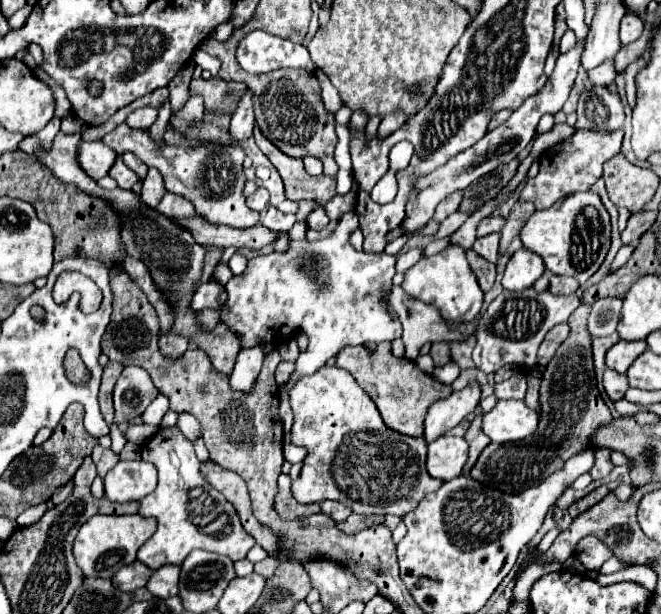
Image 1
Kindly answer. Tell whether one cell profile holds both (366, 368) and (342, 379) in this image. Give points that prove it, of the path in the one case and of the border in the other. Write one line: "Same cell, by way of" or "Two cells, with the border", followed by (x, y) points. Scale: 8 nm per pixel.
Two cells, with the border (336, 365), (350, 371), (356, 382), (364, 389), (364, 392), (372, 398), (384, 424), (388, 428), (409, 436)

